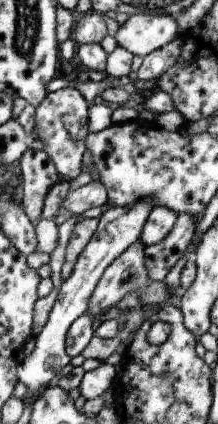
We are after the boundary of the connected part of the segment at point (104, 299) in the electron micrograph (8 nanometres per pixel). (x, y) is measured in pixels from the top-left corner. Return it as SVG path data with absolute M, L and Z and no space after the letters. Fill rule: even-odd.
M140 241L134 242L115 260L112 260L112 263L102 272L92 292L92 296L90 296L88 310L85 313L86 316L94 319L104 314L108 309L115 306L118 300L122 300L130 292L136 292L138 294L138 302L140 302L141 306L144 304L179 306L179 293L175 296L168 296L168 290L166 290L163 282L150 282L150 278L148 278L146 268L144 267L144 247Z

